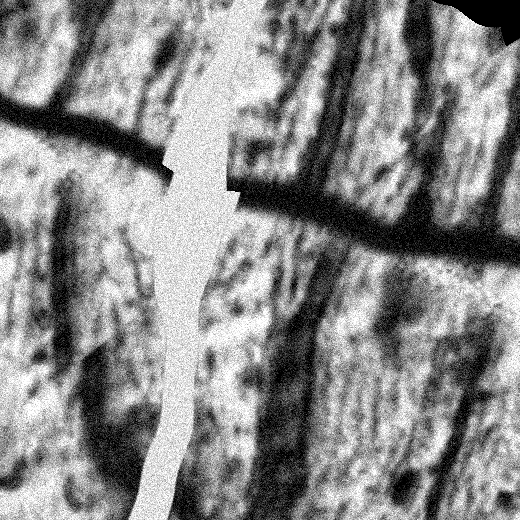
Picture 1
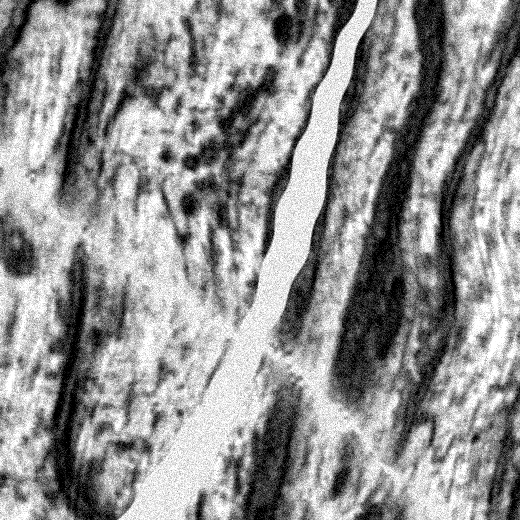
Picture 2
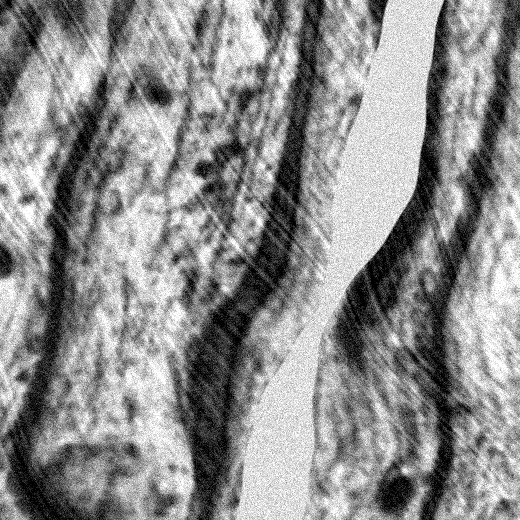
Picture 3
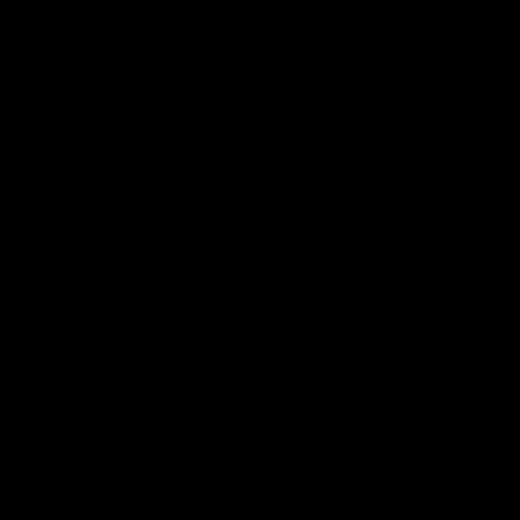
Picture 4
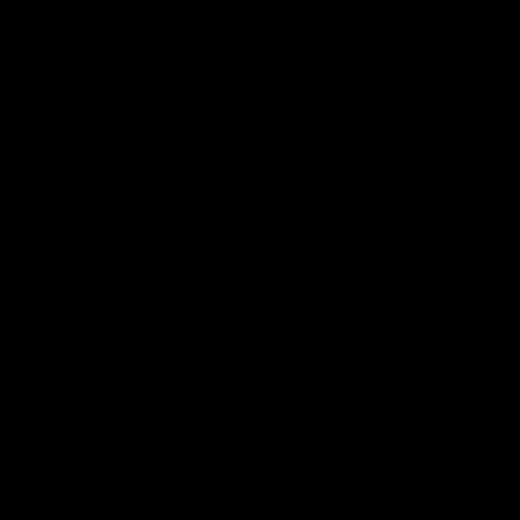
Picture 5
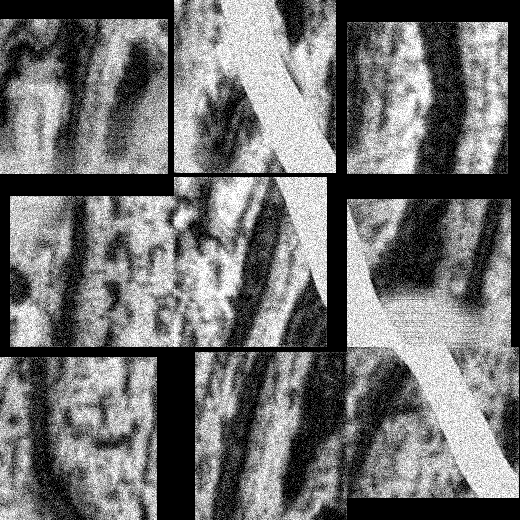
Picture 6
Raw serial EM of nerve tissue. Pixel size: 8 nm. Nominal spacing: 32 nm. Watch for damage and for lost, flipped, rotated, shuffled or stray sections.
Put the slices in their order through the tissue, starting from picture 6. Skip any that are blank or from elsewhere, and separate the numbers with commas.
6, 2, 3, 1

